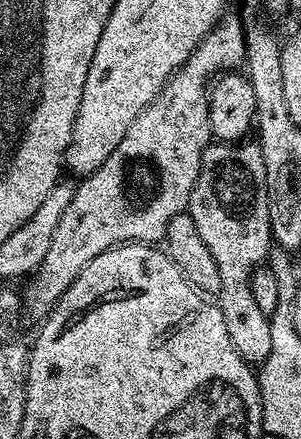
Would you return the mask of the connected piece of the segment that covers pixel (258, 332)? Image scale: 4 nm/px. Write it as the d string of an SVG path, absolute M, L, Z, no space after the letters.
M211 143L203 149L202 166L192 187L188 211L192 215L192 223L196 223L196 231L200 231L200 239L204 239L212 259L216 259L216 268L220 270L220 291L216 294L216 304L224 315L224 327L228 327L232 347L247 365L260 367L268 359L268 351L272 351L272 327L269 316L260 311L256 298L252 296L252 275L269 258L272 234L262 148L256 143L246 144Z

